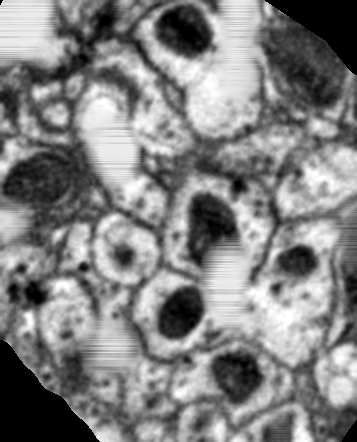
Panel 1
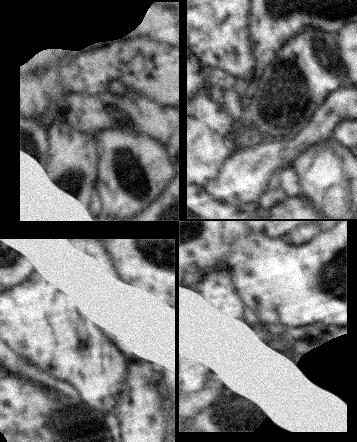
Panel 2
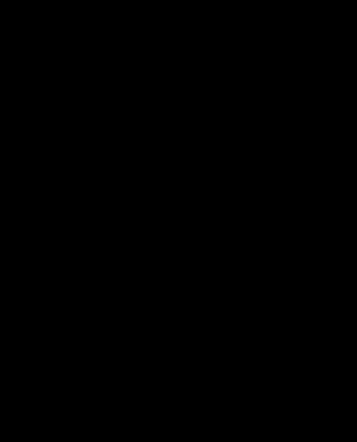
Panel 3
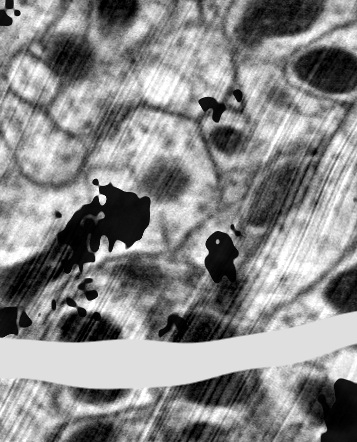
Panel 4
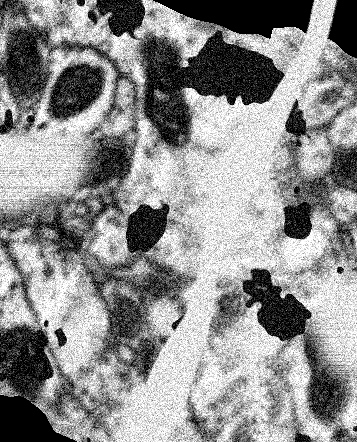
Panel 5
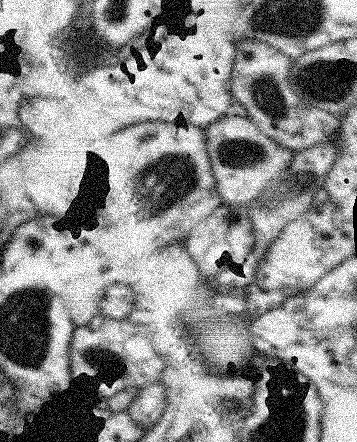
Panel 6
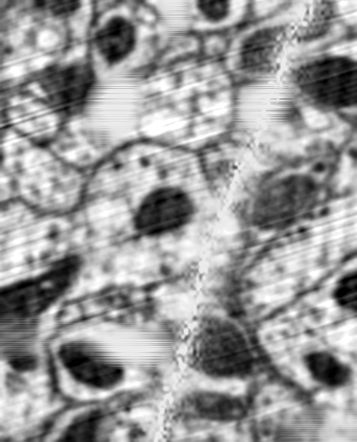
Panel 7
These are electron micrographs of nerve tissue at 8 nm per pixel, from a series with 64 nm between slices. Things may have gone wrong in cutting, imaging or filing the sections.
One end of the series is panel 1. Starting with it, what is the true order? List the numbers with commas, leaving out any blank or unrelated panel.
1, 2, 6, 7, 4, 5

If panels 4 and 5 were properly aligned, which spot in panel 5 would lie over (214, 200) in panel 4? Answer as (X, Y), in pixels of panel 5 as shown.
(156, 264)

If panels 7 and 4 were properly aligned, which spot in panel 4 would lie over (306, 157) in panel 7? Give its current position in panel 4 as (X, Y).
(299, 141)

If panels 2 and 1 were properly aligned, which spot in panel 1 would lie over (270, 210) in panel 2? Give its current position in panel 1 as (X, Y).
(153, 151)

